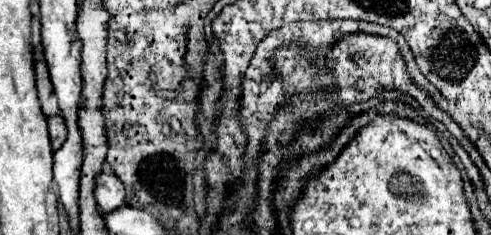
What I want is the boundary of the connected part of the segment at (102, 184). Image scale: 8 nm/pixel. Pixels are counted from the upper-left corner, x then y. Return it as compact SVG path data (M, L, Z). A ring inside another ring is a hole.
M98 176L96 184L96 200L100 206L100 212L114 212L114 208L122 208L126 204L126 192L124 184L116 176Z

